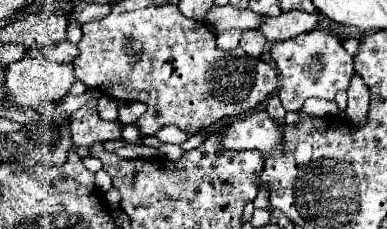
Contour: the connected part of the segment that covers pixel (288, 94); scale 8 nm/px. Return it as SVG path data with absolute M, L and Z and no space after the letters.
M322 31L300 33L298 37L286 41L274 41L270 55L280 69L278 97L286 111L300 111L300 105L308 97L332 101L338 91L348 89L348 83L354 75L352 57L344 51L340 39L336 35L328 35Z

